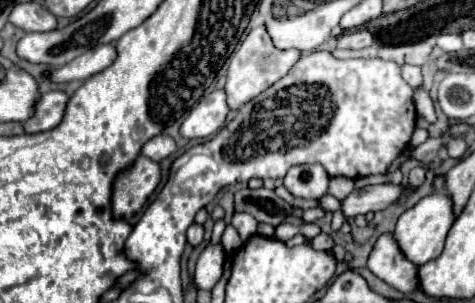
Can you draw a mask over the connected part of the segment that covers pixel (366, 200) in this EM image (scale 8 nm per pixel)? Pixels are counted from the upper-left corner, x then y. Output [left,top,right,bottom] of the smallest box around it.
[317,186,409,218]

